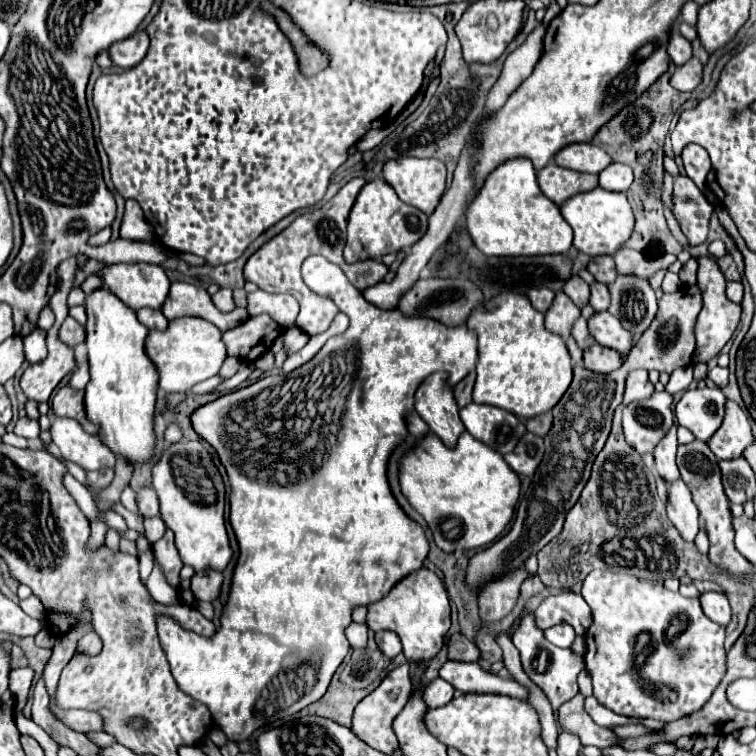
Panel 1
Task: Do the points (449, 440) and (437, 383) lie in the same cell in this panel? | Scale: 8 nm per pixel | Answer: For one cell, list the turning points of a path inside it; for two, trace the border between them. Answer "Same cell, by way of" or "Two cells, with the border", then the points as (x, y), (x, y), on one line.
Same cell, by way of (440, 431)

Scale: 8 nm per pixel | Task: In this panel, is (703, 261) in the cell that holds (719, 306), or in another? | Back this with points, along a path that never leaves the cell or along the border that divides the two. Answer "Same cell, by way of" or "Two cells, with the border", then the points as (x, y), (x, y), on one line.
Same cell, by way of (711, 294), (714, 285), (714, 270)

